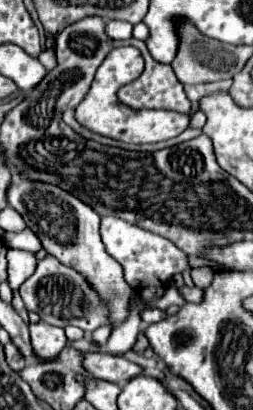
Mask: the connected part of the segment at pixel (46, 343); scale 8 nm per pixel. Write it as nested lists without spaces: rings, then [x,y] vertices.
[[[30,323],[30,337],[32,337],[32,347],[38,357],[42,359],[52,359],[56,357],[68,343],[64,329],[52,327],[48,323]]]

